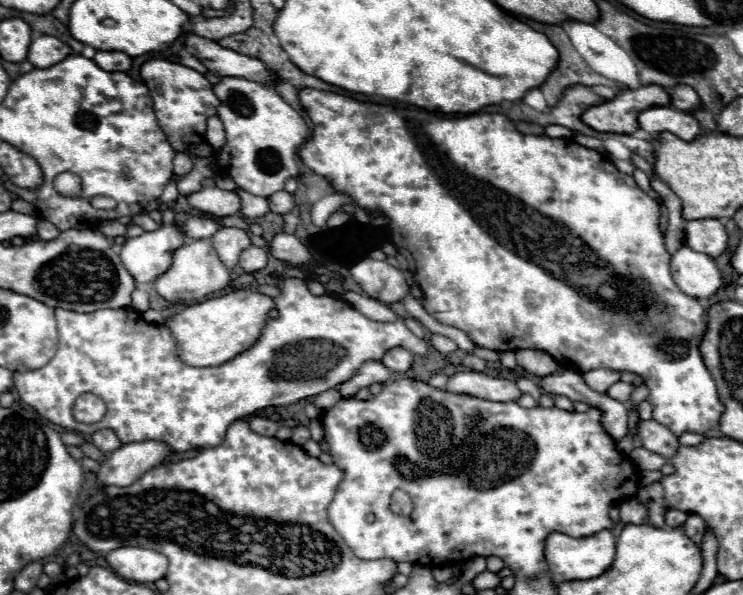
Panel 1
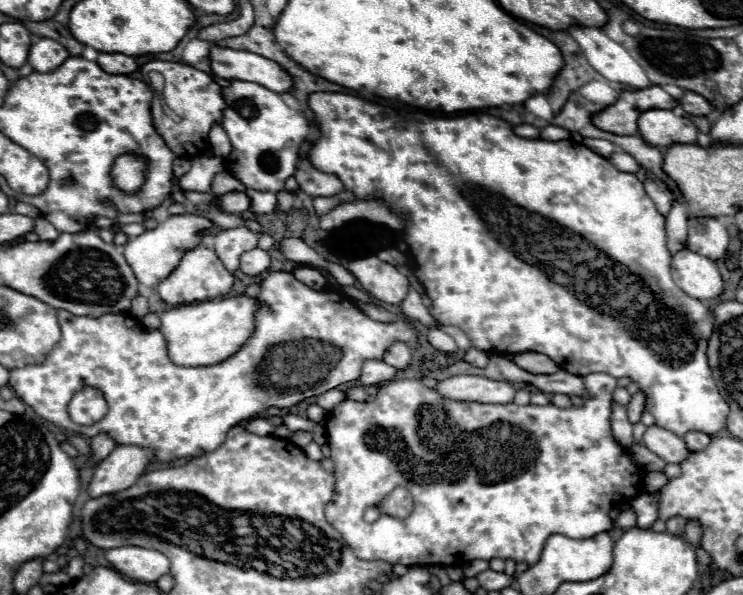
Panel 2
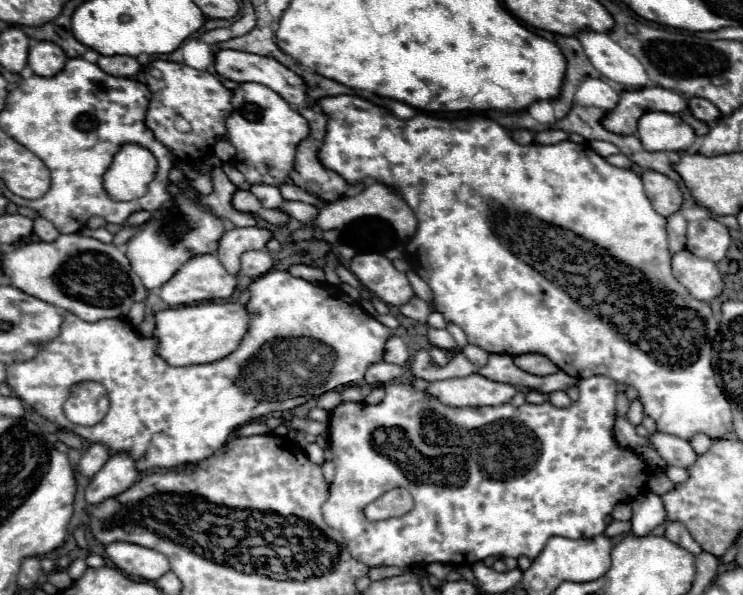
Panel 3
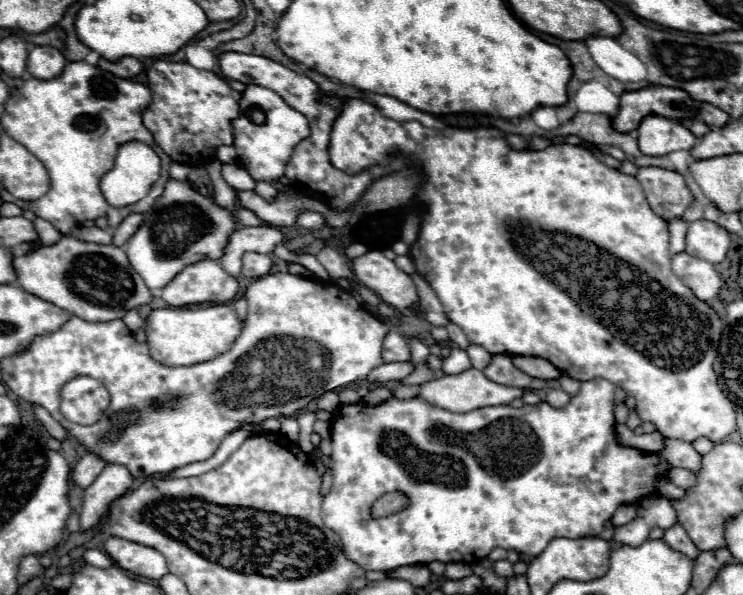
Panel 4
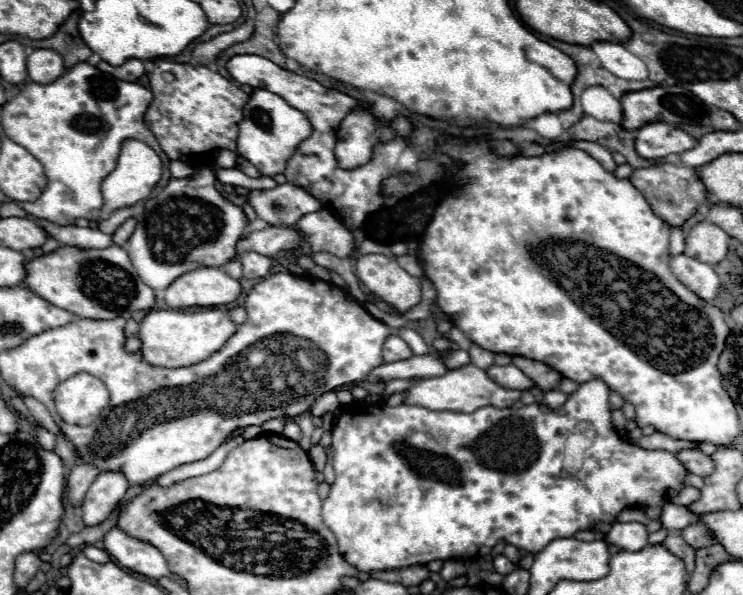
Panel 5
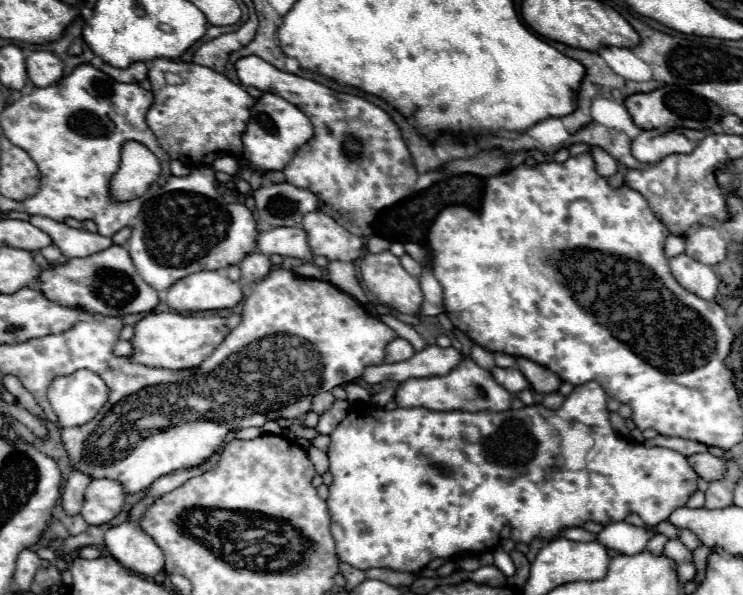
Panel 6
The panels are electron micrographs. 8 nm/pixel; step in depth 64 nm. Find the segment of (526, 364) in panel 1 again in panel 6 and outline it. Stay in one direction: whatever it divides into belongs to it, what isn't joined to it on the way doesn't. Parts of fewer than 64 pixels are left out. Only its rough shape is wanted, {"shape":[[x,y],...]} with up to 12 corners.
{"shape":[[516,358],[520,372],[540,394],[552,394],[562,380],[548,368]]}

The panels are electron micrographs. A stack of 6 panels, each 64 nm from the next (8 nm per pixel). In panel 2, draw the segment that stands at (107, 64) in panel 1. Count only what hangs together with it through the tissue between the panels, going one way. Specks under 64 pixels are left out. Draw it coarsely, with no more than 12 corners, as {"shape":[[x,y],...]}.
{"shape":[[100,54],[100,68],[108,74],[132,74],[138,64],[126,54]]}

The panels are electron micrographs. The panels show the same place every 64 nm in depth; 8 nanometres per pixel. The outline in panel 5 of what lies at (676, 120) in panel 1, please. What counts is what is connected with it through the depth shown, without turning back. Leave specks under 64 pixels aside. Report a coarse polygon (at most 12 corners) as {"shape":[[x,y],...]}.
{"shape":[[666,122],[638,130],[634,148],[660,160],[696,146],[684,130]]}

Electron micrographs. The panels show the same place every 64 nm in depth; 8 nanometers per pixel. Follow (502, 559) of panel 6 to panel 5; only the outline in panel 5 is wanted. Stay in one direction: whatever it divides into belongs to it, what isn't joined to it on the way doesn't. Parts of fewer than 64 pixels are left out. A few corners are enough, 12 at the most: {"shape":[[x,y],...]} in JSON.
{"shape":[[504,554],[494,556],[494,570],[508,576],[514,564]]}

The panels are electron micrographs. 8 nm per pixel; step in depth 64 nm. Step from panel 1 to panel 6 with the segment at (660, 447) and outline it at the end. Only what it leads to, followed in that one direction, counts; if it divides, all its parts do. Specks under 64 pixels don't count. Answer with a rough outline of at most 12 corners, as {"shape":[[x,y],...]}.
{"shape":[[712,454],[688,458],[692,468],[706,482],[722,480],[726,462]]}

